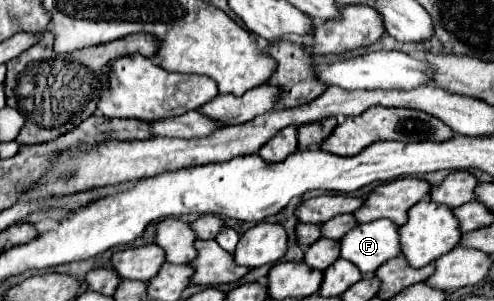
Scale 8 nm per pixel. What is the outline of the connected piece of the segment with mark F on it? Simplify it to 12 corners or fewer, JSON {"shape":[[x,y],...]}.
{"shape":[[357,224],[339,240],[339,256],[371,276],[401,254],[397,224]]}

